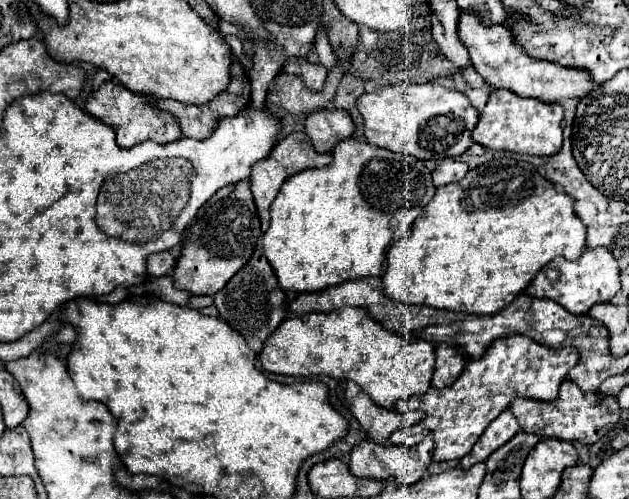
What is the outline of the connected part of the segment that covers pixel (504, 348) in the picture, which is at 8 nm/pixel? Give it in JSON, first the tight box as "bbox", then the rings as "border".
{"bbox":[401,335,579,461],"border":[[[507,335],[501,337],[497,341],[493,341],[489,345],[489,349],[479,357],[479,359],[469,359],[465,371],[461,373],[461,377],[443,389],[435,389],[431,387],[423,397],[419,397],[421,405],[419,409],[427,413],[427,417],[405,429],[401,433],[401,443],[403,445],[415,445],[423,439],[423,433],[433,431],[435,433],[435,449],[433,449],[433,459],[435,461],[449,461],[449,459],[461,459],[463,455],[467,455],[471,451],[471,447],[477,443],[477,439],[481,437],[481,433],[485,431],[485,427],[501,413],[509,407],[509,403],[519,395],[519,397],[531,397],[531,399],[541,399],[541,401],[553,401],[557,397],[557,389],[561,385],[561,381],[567,377],[567,373],[571,371],[571,367],[575,367],[579,361],[579,351],[575,347],[547,347],[541,345],[537,341],[533,341],[527,335]]]}

